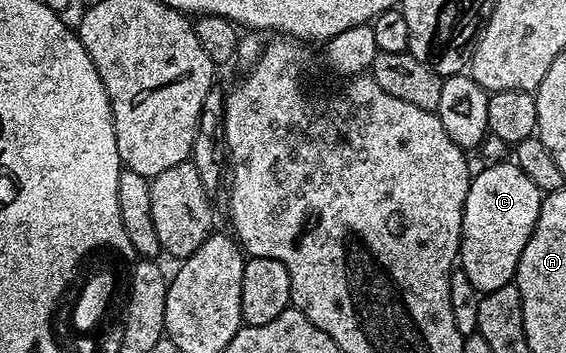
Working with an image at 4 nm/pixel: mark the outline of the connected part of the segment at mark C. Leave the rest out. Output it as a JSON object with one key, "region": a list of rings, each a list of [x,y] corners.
{"region":[[[515,162],[489,164],[483,174],[470,179],[461,211],[460,271],[471,278],[478,293],[494,292],[514,283],[523,246],[535,230],[543,194]]]}

